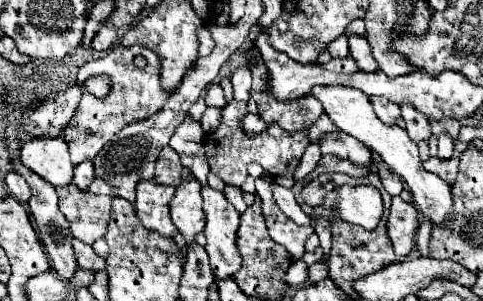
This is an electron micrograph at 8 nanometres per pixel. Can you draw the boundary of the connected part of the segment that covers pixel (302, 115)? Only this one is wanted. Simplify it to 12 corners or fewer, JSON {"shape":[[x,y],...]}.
{"shape":[[256,64],[252,98],[260,118],[286,132],[308,130],[322,116],[322,104],[310,95],[278,104],[266,98]]}

